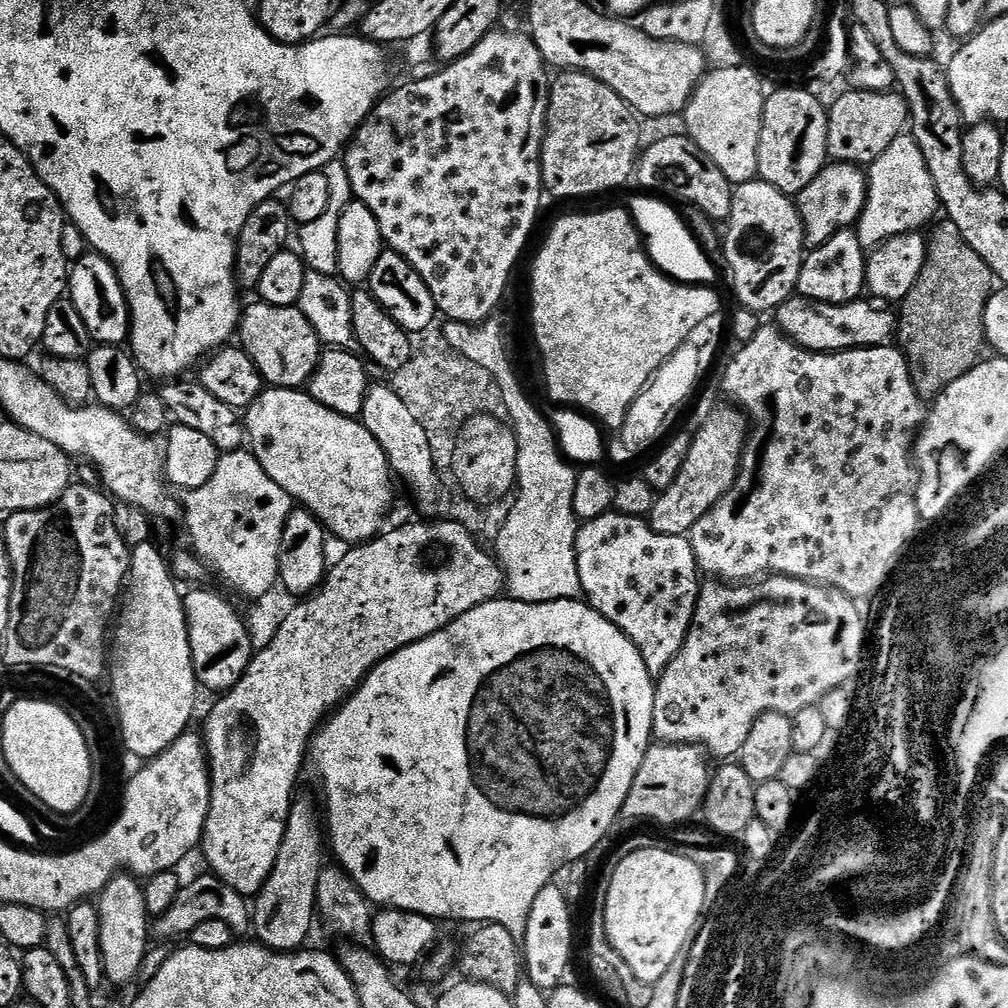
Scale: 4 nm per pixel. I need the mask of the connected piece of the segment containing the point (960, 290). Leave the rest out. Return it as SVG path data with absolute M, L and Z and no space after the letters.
M944 222L932 237L927 237L926 243L928 253L924 259L924 269L898 304L898 347L904 353L916 392L922 398L935 398L945 392L952 382L975 367L981 359L980 344L982 348L985 343L984 307L994 291L994 277L986 262L982 262L982 258L978 258L978 254L970 250L970 246L951 222Z

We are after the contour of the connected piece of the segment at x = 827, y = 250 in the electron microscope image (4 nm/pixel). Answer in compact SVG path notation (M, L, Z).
M855 231L836 232L820 248L813 248L804 257L804 265L800 267L796 292L803 299L815 302L820 306L829 304L849 304L852 300L861 299L866 288L866 250L860 244L859 235Z

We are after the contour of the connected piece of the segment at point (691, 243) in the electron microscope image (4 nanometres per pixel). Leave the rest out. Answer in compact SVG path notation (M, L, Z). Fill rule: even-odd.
M640 194L631 200L628 212L631 216L635 229L644 236L646 240L646 252L649 259L669 279L677 283L685 283L689 286L696 286L707 283L712 274L712 268L698 246L695 238L690 234L685 224L678 218L675 210L656 200L658 198Z

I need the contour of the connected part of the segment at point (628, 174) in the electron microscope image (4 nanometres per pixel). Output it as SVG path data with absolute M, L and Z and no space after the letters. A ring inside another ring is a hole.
M564 70L552 84L552 93L546 96L548 125L544 128L544 140L540 146L540 183L543 191L552 196L592 196L595 192L608 192L631 181L638 159L636 148L637 113L631 111L627 102L618 98L610 86L599 84L584 72Z

